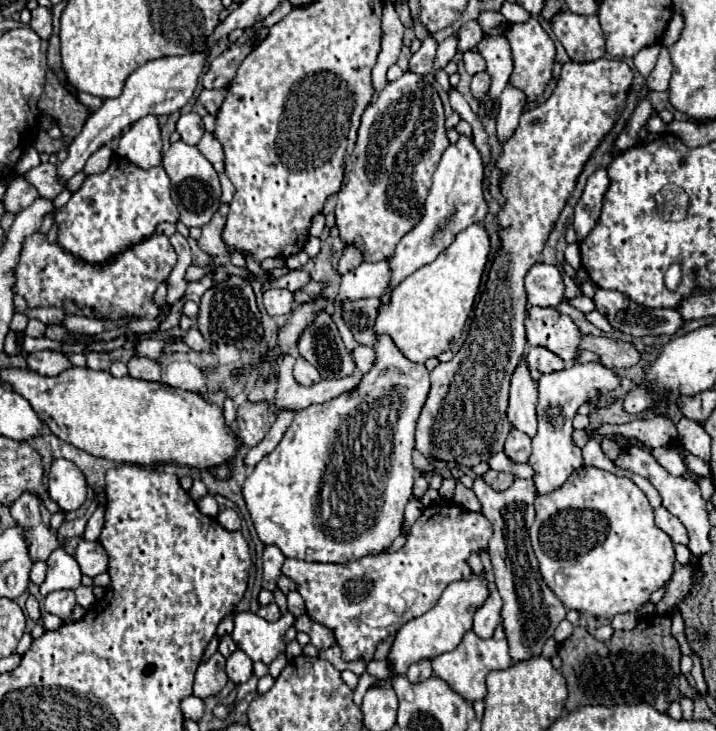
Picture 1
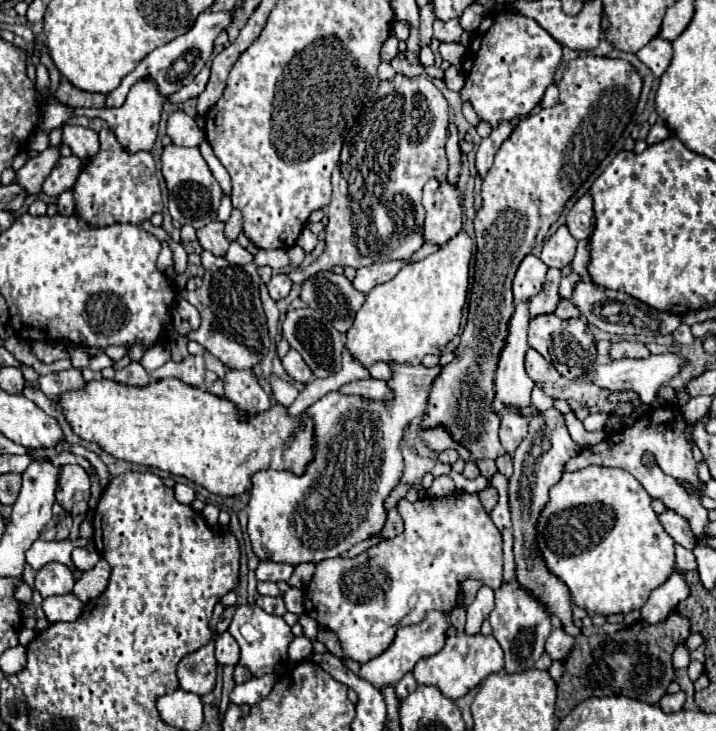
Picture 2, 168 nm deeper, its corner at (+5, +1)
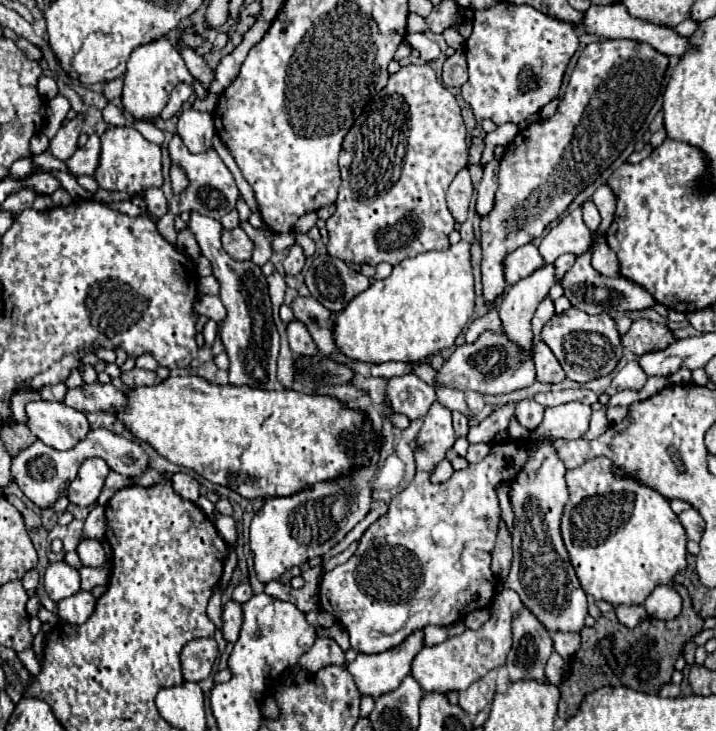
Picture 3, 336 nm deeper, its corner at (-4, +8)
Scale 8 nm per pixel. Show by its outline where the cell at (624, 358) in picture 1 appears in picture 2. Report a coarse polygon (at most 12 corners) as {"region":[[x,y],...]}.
{"region":[[618,341],[610,349],[612,359],[642,359],[650,355],[638,341]]}

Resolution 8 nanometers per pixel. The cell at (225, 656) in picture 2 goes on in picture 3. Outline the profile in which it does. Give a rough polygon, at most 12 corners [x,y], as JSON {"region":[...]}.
{"region":[[227,602],[223,608],[223,638],[237,642],[241,632],[241,604]]}

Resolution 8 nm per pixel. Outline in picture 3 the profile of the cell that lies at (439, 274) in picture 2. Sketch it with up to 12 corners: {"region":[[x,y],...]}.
{"region":[[469,250],[405,258],[337,314],[351,360],[417,362],[475,306]]}

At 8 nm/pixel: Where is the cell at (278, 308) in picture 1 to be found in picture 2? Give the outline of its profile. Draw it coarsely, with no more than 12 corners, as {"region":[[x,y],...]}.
{"region":[[286,273],[272,275],[268,283],[274,301],[286,297],[292,281]]}

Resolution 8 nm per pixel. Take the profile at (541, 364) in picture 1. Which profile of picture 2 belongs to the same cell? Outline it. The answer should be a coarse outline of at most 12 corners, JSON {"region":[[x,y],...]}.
{"region":[[528,349],[526,373],[534,383],[556,383],[560,373]]}

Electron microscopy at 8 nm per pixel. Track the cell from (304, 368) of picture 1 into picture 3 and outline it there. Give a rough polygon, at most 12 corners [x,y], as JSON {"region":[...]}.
{"region":[[293,320],[287,326],[295,354],[315,356],[319,350],[307,328]]}

